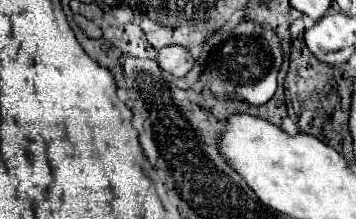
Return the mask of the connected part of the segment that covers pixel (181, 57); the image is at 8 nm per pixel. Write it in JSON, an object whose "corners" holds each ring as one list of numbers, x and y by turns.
{"corners":[[168,45,164,49,160,49,158,55,158,63,164,71,172,73,174,77,186,77,188,71,194,67,194,57,190,55,190,51,182,45]]}

